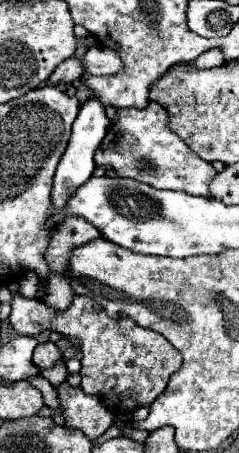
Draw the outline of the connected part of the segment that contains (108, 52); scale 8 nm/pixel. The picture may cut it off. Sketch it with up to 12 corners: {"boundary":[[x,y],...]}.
{"boundary":[[90,47],[82,57],[92,75],[116,75],[124,69],[110,47]]}

